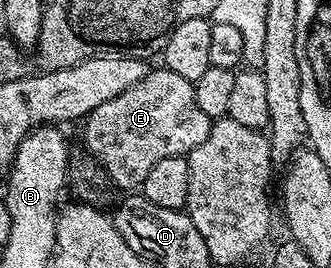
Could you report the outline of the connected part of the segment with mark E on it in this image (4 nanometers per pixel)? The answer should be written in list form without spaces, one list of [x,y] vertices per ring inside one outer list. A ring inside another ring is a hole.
[[[154,68],[139,83],[86,115],[86,146],[91,150],[87,151],[106,169],[117,189],[119,186],[126,190],[122,192],[130,192],[141,187],[156,160],[189,155],[208,140],[212,119],[200,112],[194,85],[176,72]]]

